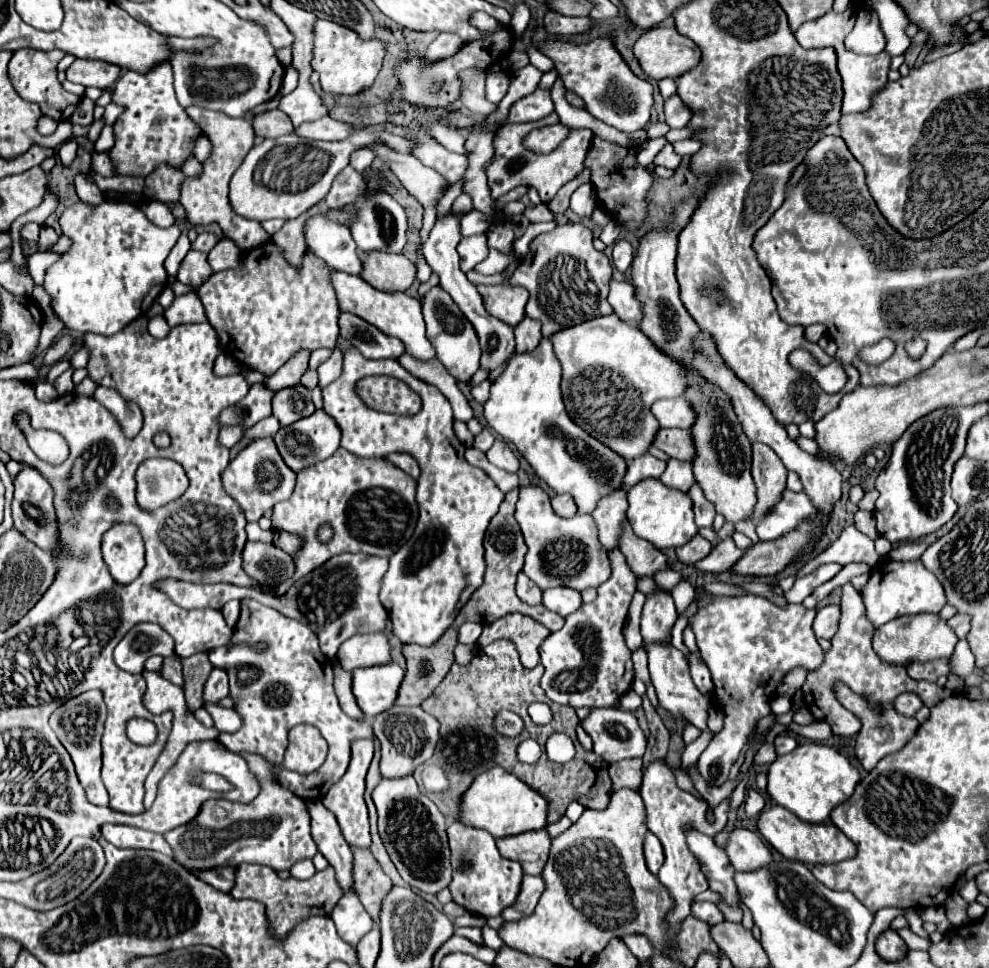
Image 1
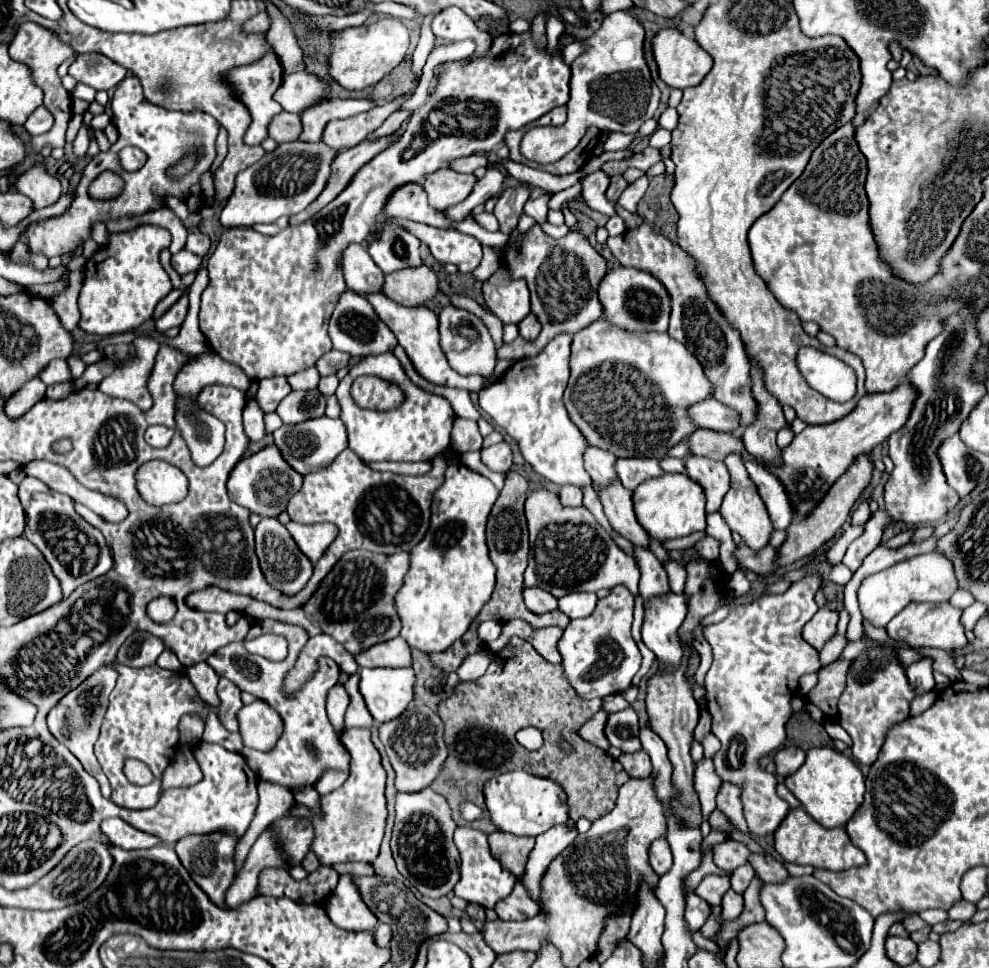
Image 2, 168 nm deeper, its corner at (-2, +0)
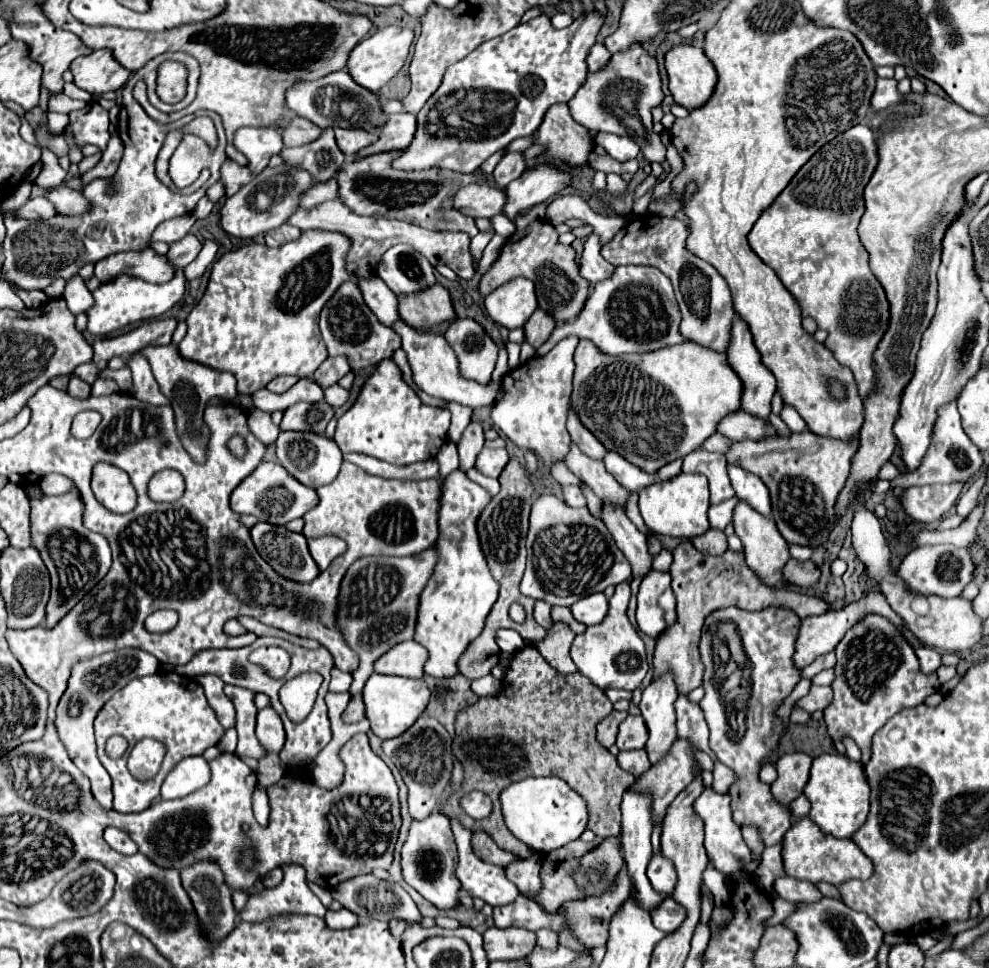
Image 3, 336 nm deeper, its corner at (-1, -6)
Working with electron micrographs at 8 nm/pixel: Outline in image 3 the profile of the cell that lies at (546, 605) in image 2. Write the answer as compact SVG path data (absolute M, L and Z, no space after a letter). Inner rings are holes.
M535 601L535 611L533 611L533 619L541 625L541 627L545 627L545 629L549 629L551 625L553 625L553 621L551 621L551 605L549 603L545 603L545 601Z

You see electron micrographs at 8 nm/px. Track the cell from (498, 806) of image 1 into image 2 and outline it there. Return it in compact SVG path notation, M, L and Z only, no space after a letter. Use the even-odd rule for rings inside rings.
M508 771L486 781L484 795L492 823L500 831L524 837L538 837L540 833L548 831L554 825L574 827L574 821L568 817L568 805L566 805L568 797L564 789L548 777L538 777L526 771Z

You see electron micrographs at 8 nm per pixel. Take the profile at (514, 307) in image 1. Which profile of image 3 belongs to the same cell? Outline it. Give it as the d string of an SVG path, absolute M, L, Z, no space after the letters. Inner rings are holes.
M511 279L487 295L485 307L495 323L507 329L519 329L537 309L535 287L529 279Z

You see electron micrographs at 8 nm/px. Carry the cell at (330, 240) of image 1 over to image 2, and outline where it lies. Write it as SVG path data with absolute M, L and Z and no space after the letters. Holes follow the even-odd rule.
M350 245L344 251L344 279L348 289L356 291L358 295L368 293L382 293L384 287L384 273L382 269L372 261L364 245Z

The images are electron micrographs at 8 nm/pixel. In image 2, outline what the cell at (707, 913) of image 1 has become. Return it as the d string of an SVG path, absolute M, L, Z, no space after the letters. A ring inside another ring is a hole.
M688 893L686 909L684 909L684 921L686 921L688 929L692 929L692 931L700 929L708 915L710 915L710 905L704 899L700 899L696 893Z

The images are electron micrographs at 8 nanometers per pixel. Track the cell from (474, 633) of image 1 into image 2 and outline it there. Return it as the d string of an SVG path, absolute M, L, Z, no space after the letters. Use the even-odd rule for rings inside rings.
M484 621L484 623L480 623L480 627L478 627L478 635L480 635L480 639L486 641L486 643L494 641L496 637L500 637L500 633L502 633L502 625L500 625L498 621Z

